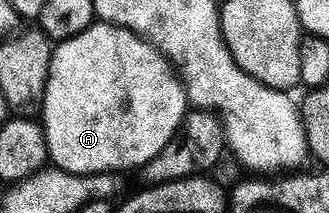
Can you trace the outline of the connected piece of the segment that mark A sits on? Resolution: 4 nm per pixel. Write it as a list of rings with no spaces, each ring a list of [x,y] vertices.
[[[94,23],[90,27],[86,27],[86,31],[59,42],[53,48],[42,106],[42,124],[48,156],[55,168],[64,169],[67,173],[115,173],[125,171],[124,169],[139,170],[147,161],[154,159],[154,155],[158,155],[162,151],[162,147],[166,147],[166,143],[170,143],[170,139],[176,135],[189,108],[184,82],[180,80],[179,72],[172,68],[172,62],[167,57],[164,57],[149,41],[145,41],[134,31],[123,29],[117,25]]]

